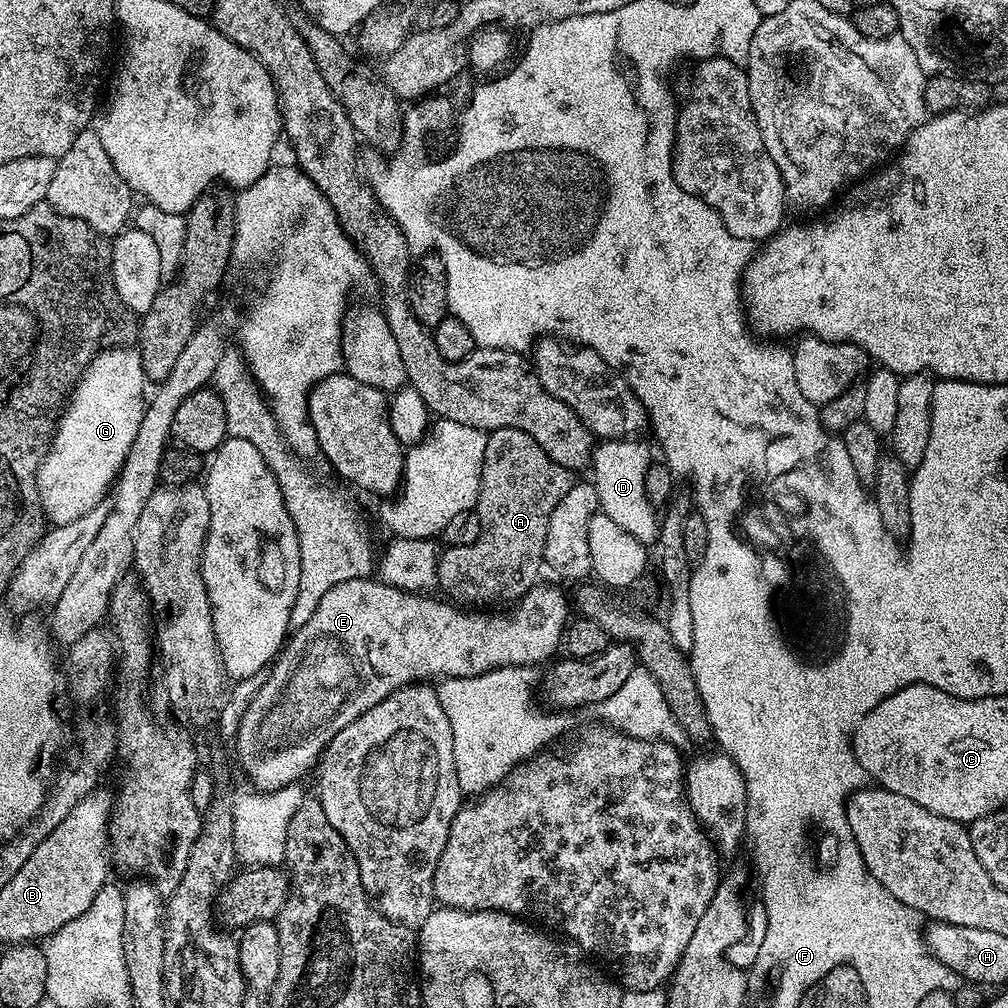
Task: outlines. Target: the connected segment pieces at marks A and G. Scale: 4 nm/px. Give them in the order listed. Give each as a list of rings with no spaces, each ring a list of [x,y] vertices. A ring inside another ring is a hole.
[[[499,428],[498,430],[487,433],[487,435],[486,452],[482,460],[481,488],[478,490],[477,502],[474,509],[478,514],[478,522],[480,523],[478,538],[474,538],[474,542],[470,542],[470,546],[445,547],[439,553],[436,561],[436,583],[439,591],[444,591],[445,593],[441,593],[449,601],[455,602],[460,606],[504,606],[507,605],[504,604],[507,600],[509,602],[520,600],[534,587],[537,581],[541,579],[540,568],[542,572],[544,547],[546,546],[546,526],[550,526],[550,514],[554,514],[554,506],[558,506],[558,502],[562,502],[562,498],[566,498],[566,490],[570,490],[574,483],[574,477],[572,477],[574,476],[573,469],[554,462],[554,458],[550,458],[550,454],[546,454],[546,450],[542,450],[542,446],[538,446],[538,442],[534,442],[534,438],[530,438],[530,434],[526,434],[517,428]]]
[[[132,346],[105,347],[93,356],[84,369],[84,374],[72,389],[70,399],[56,425],[52,444],[40,464],[40,473],[36,479],[45,517],[53,525],[74,522],[74,518],[82,518],[86,510],[94,510],[94,506],[105,503],[142,423],[146,405],[144,384],[146,385],[146,377],[140,353]]]

